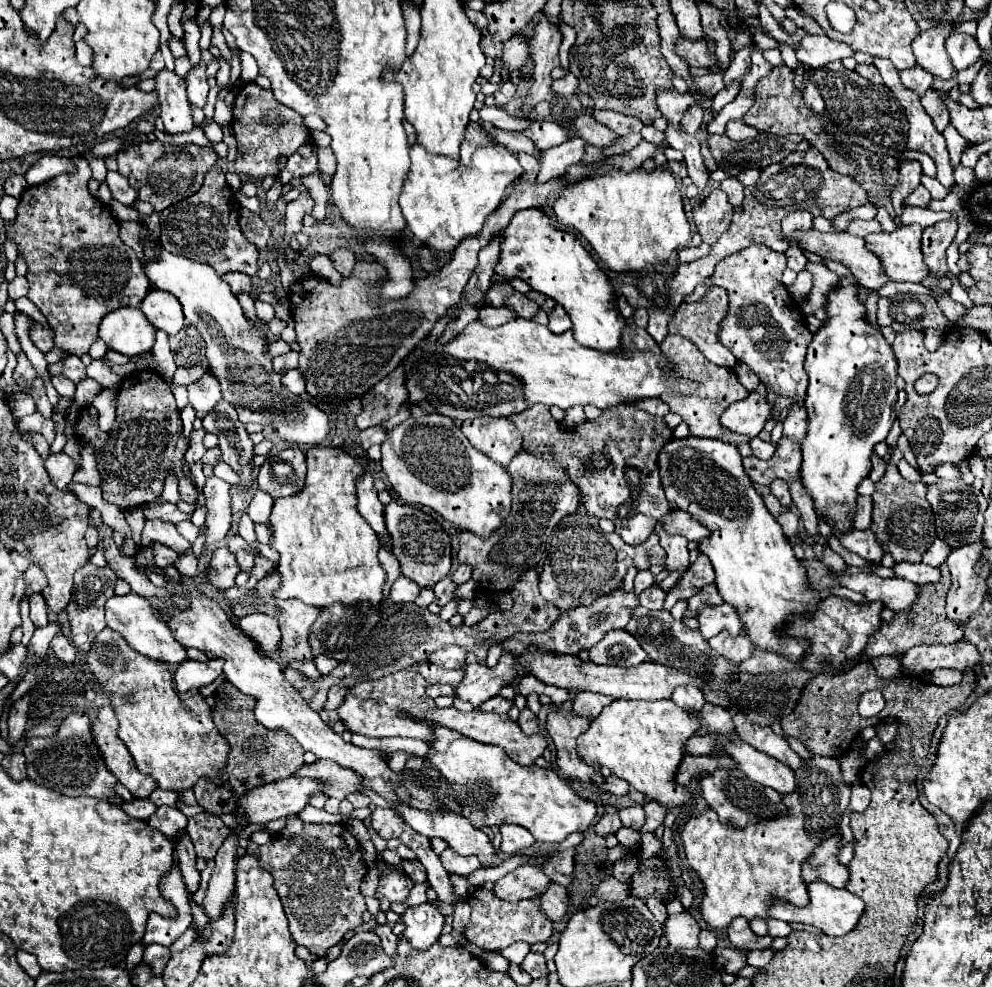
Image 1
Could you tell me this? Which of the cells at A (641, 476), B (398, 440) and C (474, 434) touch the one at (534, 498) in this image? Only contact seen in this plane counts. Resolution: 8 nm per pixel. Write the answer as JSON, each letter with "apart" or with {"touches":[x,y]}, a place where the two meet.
{"A":{"touches":[562,465]},"B":{"touches":[505,517]},"C":{"touches":[513,457]}}

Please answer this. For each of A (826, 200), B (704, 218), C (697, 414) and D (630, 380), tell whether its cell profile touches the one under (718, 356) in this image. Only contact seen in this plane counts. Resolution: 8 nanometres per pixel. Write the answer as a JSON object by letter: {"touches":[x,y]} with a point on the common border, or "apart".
{"A":{"touches":[671,317]},"B":"apart","C":{"touches":[701,351]},"D":"apart"}

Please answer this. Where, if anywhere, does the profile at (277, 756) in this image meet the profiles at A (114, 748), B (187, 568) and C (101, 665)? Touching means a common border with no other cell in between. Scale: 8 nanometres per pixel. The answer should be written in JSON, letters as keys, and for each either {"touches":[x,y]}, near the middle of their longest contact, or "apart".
{"A":"apart","B":"apart","C":{"touches":[228,752]}}

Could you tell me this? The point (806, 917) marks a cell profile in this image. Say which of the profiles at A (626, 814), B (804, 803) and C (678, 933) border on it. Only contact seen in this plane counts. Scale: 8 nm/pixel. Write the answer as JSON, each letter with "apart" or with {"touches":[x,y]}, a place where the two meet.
{"A":"apart","B":{"touches":[794,904]},"C":"apart"}

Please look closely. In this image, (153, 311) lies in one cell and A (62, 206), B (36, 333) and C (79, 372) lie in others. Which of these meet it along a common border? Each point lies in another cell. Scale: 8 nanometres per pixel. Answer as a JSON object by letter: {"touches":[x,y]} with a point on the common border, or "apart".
{"A":{"touches":[144,296]},"B":"apart","C":"apart"}

